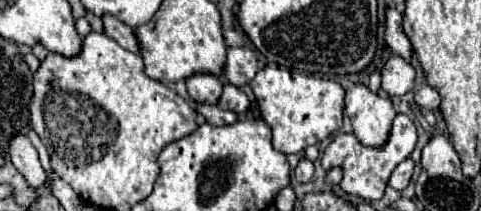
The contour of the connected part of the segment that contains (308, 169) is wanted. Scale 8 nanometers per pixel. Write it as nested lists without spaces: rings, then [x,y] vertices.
[[[301,159],[299,165],[295,167],[295,177],[297,177],[297,181],[307,183],[313,177],[313,163],[307,159]]]

